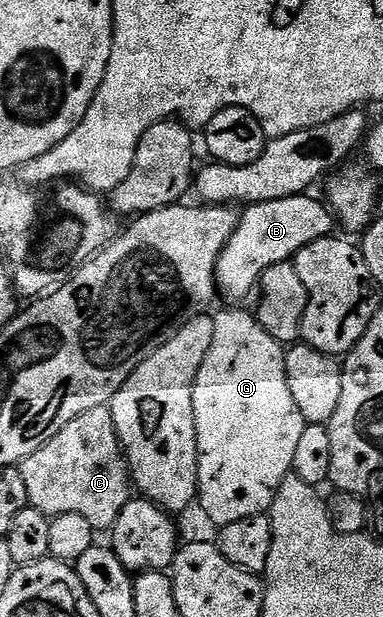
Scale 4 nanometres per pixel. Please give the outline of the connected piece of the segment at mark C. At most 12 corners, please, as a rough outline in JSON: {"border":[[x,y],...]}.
{"border":[[109,405],[20,469],[29,505],[113,528],[132,497]]}

